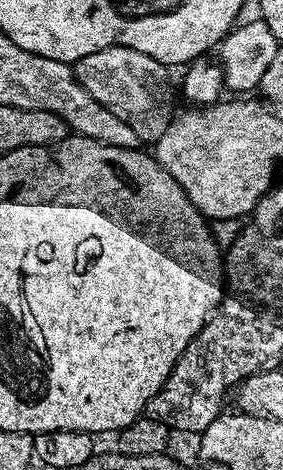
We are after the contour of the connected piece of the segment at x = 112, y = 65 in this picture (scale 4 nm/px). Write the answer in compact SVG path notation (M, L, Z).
M117 44L114 48L104 48L95 54L79 58L72 65L72 70L83 90L87 90L87 94L91 94L91 98L95 98L95 102L99 102L101 107L111 110L115 118L123 118L123 122L127 122L127 126L131 126L131 130L139 134L142 142L155 142L161 137L163 130L167 130L167 126L173 123L175 111L173 112L173 88L169 85L170 69L155 58Z

